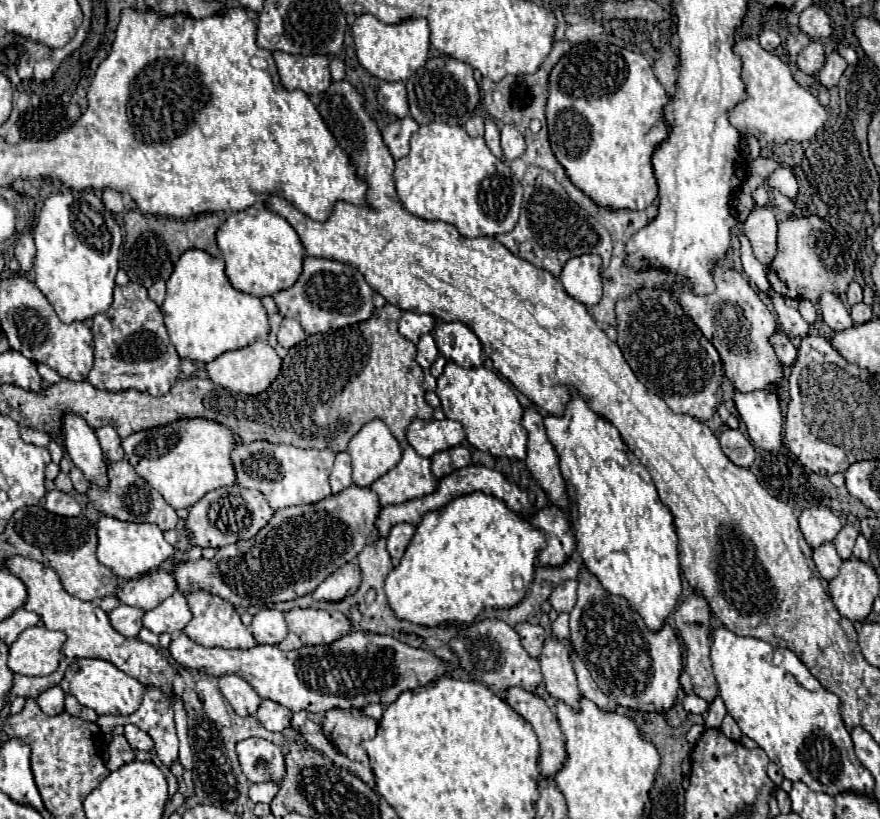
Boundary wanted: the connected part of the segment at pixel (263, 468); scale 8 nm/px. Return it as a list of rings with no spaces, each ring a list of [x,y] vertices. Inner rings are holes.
[[[265,440],[239,444],[231,452],[237,484],[241,488],[261,490],[273,510],[297,504],[315,504],[331,496],[329,474],[333,468],[333,458],[335,458],[333,450],[303,450],[297,446],[271,444]]]

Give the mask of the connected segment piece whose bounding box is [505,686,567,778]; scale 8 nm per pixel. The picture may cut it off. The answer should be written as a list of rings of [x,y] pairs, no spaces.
[[[519,686],[507,690],[505,702],[521,714],[537,732],[541,750],[539,750],[539,772],[541,778],[553,778],[565,764],[565,736],[557,724],[555,714],[547,706],[547,702]]]

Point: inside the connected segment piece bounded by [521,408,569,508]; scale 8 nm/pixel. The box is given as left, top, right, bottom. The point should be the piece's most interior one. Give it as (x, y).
(542, 460)

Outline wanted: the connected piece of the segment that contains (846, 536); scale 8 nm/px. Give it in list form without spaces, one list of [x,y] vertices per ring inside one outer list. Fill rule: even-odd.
[[[843,526],[841,532],[837,534],[837,538],[833,540],[835,548],[837,548],[837,554],[843,558],[843,560],[849,560],[851,558],[851,550],[853,550],[853,542],[857,538],[857,530],[853,526]]]

